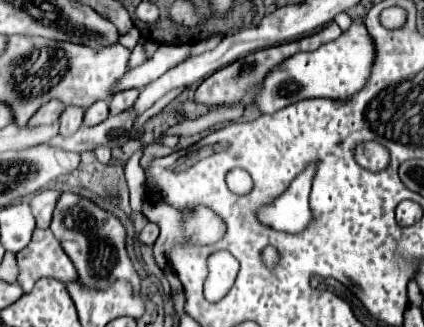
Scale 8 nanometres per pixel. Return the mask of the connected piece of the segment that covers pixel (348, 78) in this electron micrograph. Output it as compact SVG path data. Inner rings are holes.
M357 17L339 39L321 45L317 51L297 53L283 61L283 65L277 65L267 75L267 81L259 85L259 93L255 93L255 101L251 101L251 105L255 105L261 113L275 113L285 105L313 97L349 99L369 79L373 57L375 47L371 43L371 37L367 35L363 21Z

